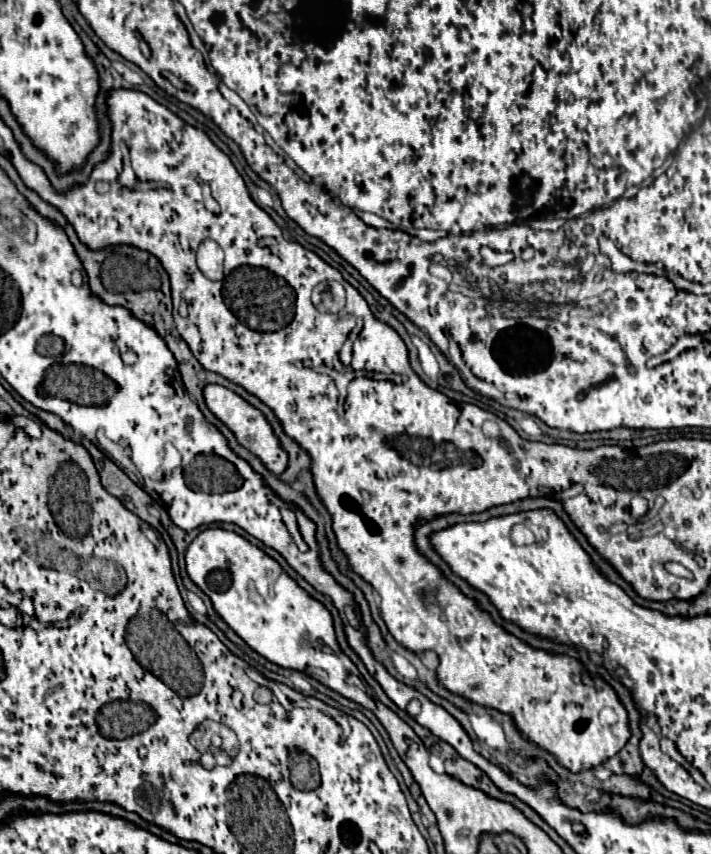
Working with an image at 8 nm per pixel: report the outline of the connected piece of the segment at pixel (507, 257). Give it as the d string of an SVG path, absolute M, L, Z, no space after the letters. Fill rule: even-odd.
M486 246L480 249L480 254L490 267L501 266L514 259L514 255L511 252L501 254Z

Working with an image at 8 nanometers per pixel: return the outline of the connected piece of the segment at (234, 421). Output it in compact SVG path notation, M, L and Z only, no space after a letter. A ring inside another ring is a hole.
M208 384L204 388L204 402L208 406L208 410L220 420L224 422L236 436L236 440L240 442L240 446L244 446L246 450L250 450L258 460L262 460L262 464L272 472L272 474L282 474L286 464L288 464L288 456L286 452L280 448L272 428L268 426L266 418L262 416L262 412L258 412L256 408L252 408L244 398L240 398L238 394L234 394L232 390L220 386L220 384Z

